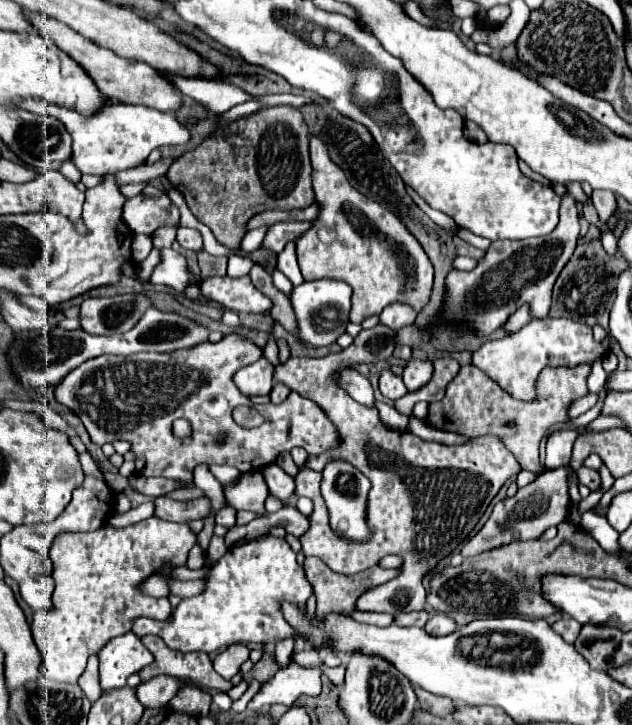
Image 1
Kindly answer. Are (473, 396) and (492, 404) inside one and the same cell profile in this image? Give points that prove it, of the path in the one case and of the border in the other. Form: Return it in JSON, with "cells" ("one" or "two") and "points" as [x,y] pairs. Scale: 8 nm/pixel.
{"cells":"one","points":[[482,405]]}

